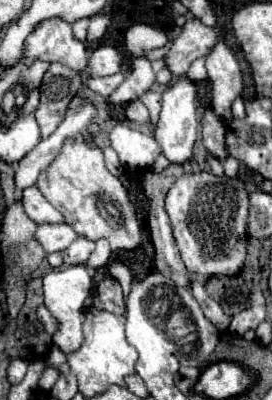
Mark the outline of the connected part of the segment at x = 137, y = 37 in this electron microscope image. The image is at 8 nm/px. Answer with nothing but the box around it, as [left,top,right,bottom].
[124,23,167,56]

